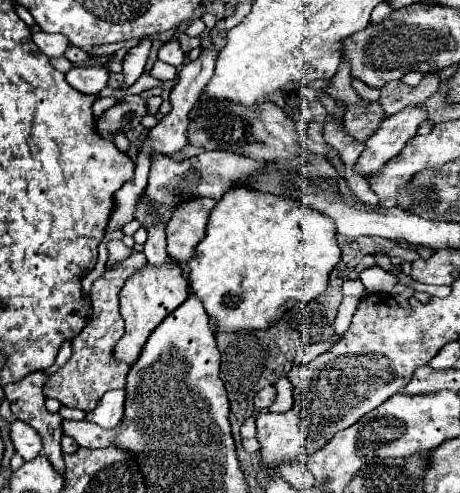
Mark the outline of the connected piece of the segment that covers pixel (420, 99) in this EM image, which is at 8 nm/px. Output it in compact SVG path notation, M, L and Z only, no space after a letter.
M433 73L425 75L417 87L409 87L403 81L389 81L387 85L383 85L379 97L385 117L391 117L405 107L423 105L439 89L439 83L441 81Z

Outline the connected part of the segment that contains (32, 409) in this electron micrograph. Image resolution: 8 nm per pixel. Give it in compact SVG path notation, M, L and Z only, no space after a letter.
M41 371L29 373L27 377L23 377L21 381L7 385L5 387L5 397L11 403L11 411L19 421L25 421L27 425L31 425L41 437L43 437L43 457L47 457L53 465L53 469L63 477L63 453L61 453L61 437L63 437L63 429L61 429L61 415L59 413L49 413L45 409L45 395L43 395L43 385L47 381L47 375L43 375Z

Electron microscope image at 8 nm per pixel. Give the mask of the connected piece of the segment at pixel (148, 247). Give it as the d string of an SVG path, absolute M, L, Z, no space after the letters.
M155 223L147 227L147 241L143 249L147 263L161 265L167 261L167 241L165 241L165 223Z

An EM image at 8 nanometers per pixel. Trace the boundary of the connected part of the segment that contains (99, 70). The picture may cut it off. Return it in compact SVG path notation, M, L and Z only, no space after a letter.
M109 57L101 65L75 65L71 71L65 73L65 79L73 89L87 95L97 95L103 87L107 87L107 81L109 81L107 63L111 59L113 57Z

